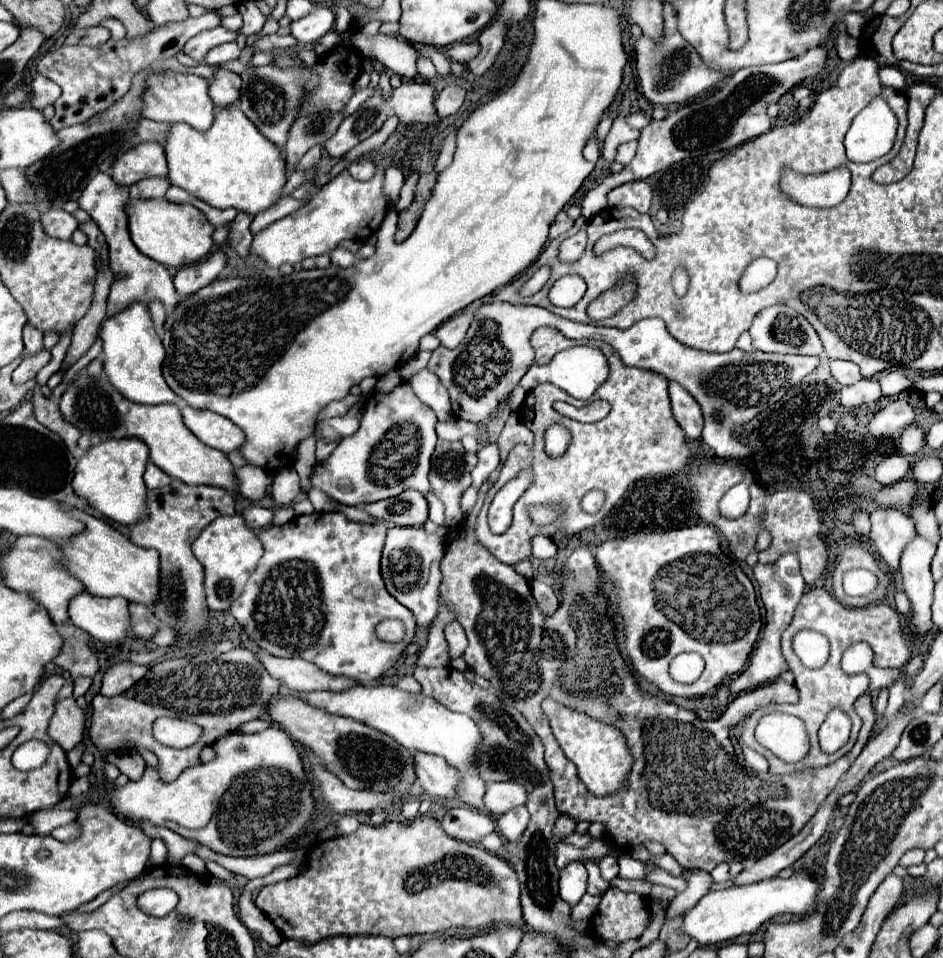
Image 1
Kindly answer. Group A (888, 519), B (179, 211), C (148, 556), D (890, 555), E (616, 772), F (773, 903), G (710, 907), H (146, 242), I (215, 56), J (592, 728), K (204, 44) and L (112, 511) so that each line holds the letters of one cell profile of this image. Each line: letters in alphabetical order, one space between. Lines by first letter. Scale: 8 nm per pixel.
A D
B H
C
E J
F G
I
K
L

